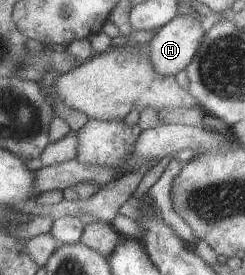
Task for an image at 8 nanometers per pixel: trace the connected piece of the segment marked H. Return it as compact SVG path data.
M173 16L147 42L148 56L154 70L162 76L174 76L184 70L195 55L205 32L195 16Z

